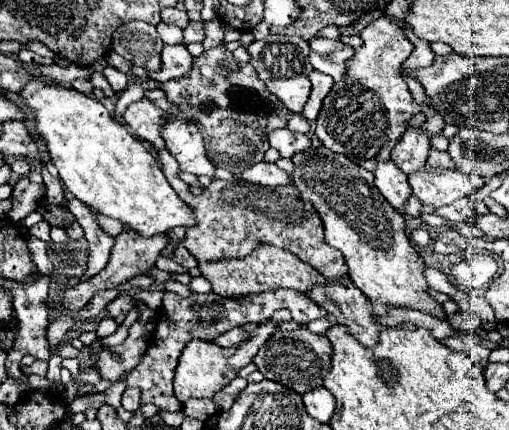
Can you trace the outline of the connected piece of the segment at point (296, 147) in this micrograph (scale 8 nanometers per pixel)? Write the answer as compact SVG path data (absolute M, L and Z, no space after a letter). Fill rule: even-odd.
M282 127L268 133L268 143L270 147L278 149L282 157L290 159L294 153L310 147L310 137L306 133L294 133L288 127Z

